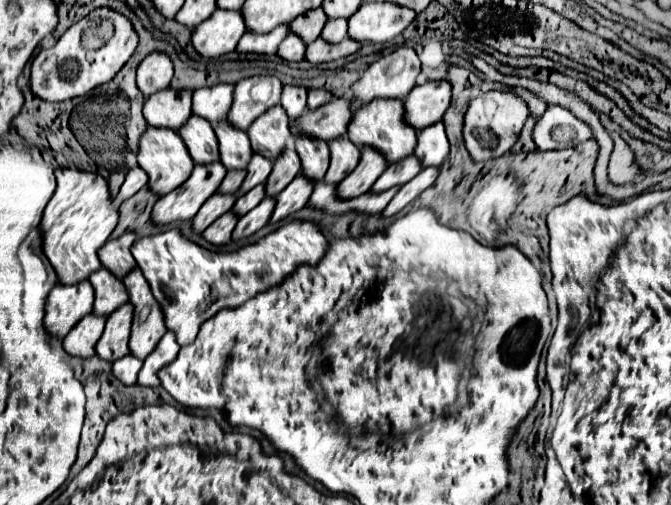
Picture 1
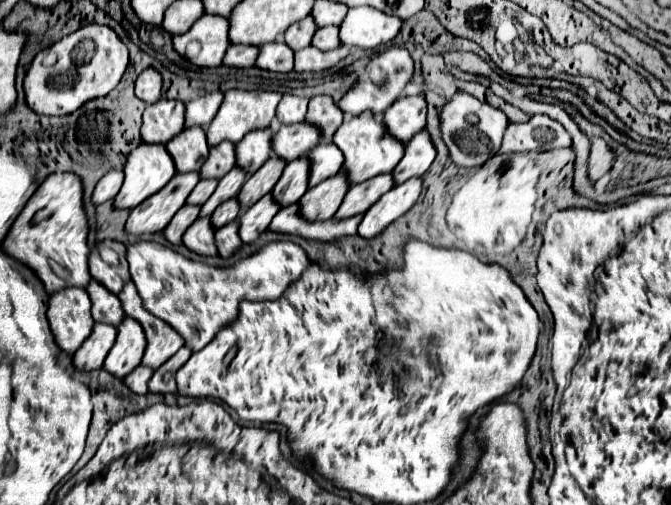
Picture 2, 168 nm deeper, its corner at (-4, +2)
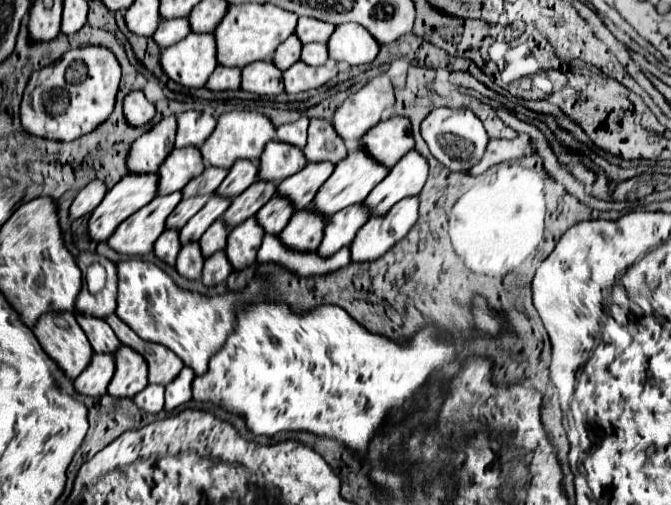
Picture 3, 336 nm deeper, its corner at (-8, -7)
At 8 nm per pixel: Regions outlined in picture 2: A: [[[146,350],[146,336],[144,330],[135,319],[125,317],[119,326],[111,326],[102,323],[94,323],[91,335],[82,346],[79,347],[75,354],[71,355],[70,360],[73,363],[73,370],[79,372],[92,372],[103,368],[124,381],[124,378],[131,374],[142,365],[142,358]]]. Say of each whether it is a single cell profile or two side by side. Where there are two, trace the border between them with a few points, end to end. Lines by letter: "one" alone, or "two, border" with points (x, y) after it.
A: two, border (116, 326), (115, 341), (104, 358), (103, 367)

